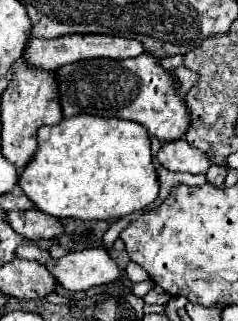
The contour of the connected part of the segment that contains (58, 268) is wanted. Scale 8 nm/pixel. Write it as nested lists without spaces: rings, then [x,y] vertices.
[[[104,248],[70,252],[58,260],[52,260],[46,268],[70,292],[116,282],[124,274],[124,270],[110,258]]]

